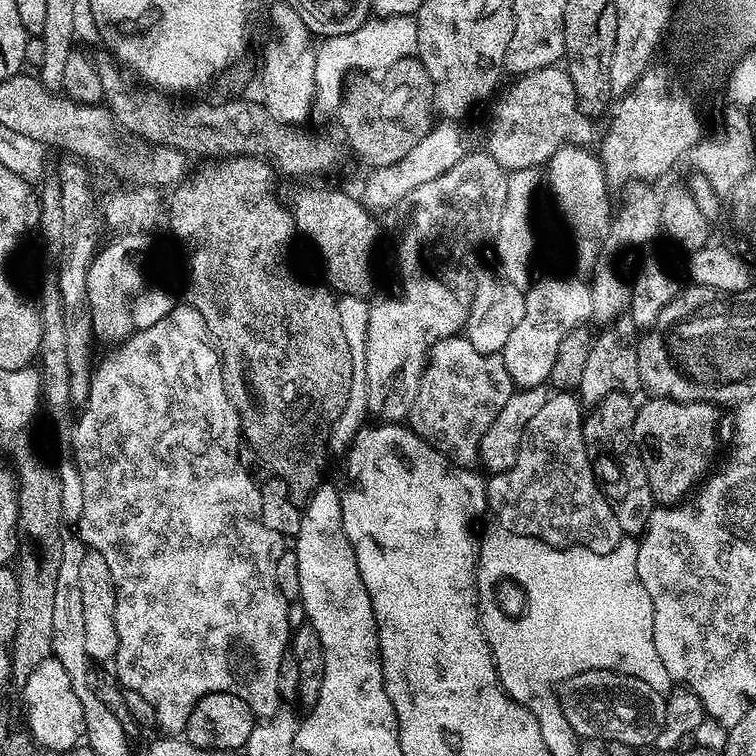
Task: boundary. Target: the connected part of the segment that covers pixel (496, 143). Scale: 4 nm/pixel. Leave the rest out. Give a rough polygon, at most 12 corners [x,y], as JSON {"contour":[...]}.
{"contour":[[563,67],[517,75],[492,108],[486,151],[509,173],[593,121]]}

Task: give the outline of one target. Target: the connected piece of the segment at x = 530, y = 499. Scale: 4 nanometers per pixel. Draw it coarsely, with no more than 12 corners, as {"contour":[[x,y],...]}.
{"contour":[[572,392],[530,418],[491,515],[560,524],[610,554],[625,534],[592,469]]}

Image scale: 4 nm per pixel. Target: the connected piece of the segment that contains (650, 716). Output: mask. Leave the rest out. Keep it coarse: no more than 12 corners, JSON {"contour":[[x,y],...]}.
{"contour":[[599,668],[559,685],[585,740],[655,745],[662,693]]}

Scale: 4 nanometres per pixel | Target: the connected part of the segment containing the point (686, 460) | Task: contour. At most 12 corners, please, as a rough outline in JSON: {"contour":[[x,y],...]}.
{"contour":[[707,400],[637,407],[650,490],[681,503],[717,463]]}

